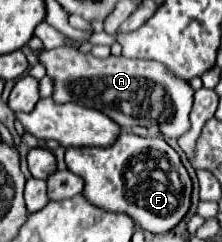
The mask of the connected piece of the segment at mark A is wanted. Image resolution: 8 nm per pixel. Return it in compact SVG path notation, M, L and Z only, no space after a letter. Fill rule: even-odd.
M63 46L63 48L53 48L53 50L41 50L39 54L41 64L45 64L47 68L47 76L55 80L55 92L53 92L53 100L59 104L65 102L75 102L87 108L95 108L99 112L103 112L105 116L109 116L113 122L117 122L121 126L121 130L131 130L133 126L145 126L145 128L153 128L157 126L159 132L167 138L179 138L189 130L189 112L193 106L193 90L185 80L177 80L175 76L171 76L163 64L159 62L149 62L149 60L131 60L131 58L115 58L109 56L105 60L95 58L91 54L81 54L79 50L71 48L71 46ZM121 104L131 104L127 110L121 108Z

